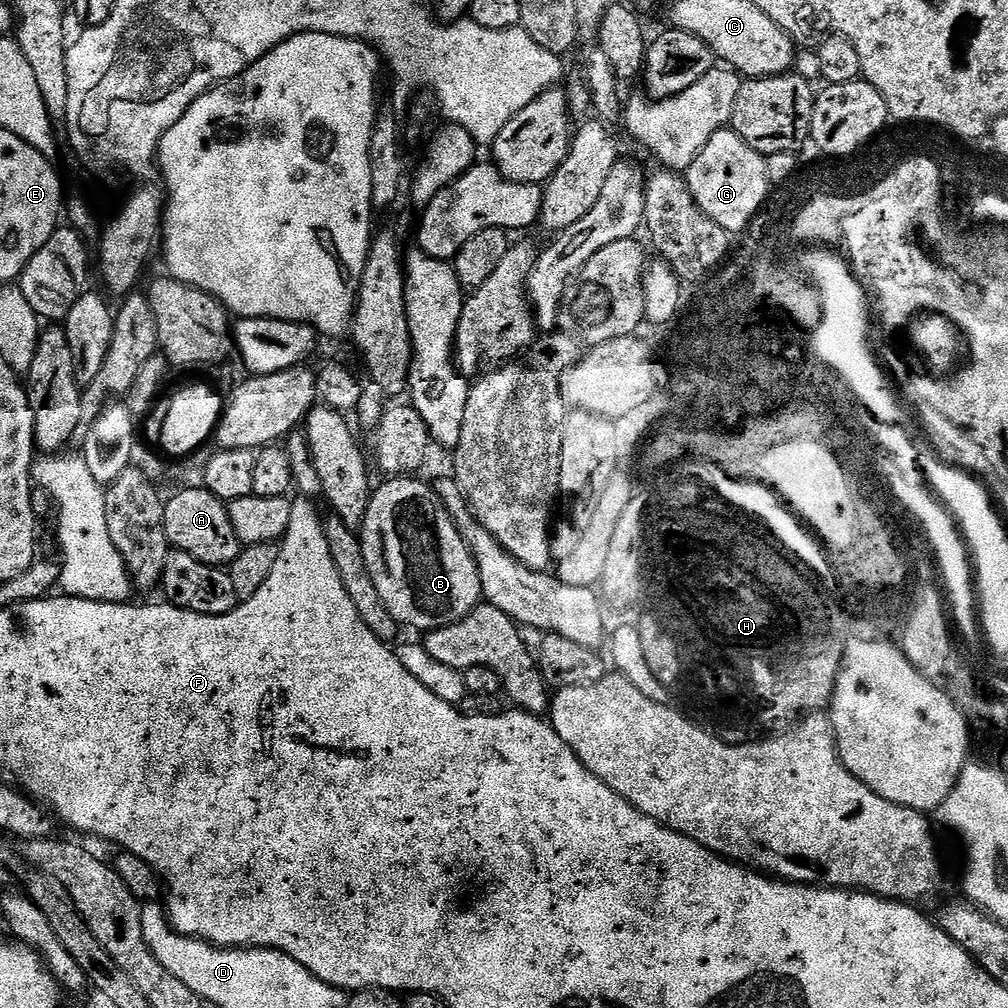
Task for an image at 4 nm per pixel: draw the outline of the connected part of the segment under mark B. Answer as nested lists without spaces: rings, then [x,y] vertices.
[[[388,478],[385,484],[375,489],[372,493],[372,501],[366,510],[366,518],[358,529],[360,545],[362,546],[362,554],[366,558],[366,570],[370,570],[370,578],[374,578],[374,586],[378,586],[378,594],[382,594],[382,602],[386,602],[386,610],[390,610],[390,614],[394,614],[397,624],[412,628],[424,628],[423,630],[431,630],[441,628],[442,626],[450,626],[459,620],[465,620],[467,616],[480,603],[484,595],[483,584],[480,581],[480,574],[476,559],[472,557],[472,551],[468,548],[459,528],[452,520],[452,516],[444,508],[444,502],[440,499],[440,493],[435,487],[432,488],[428,484],[423,484],[418,478]]]

